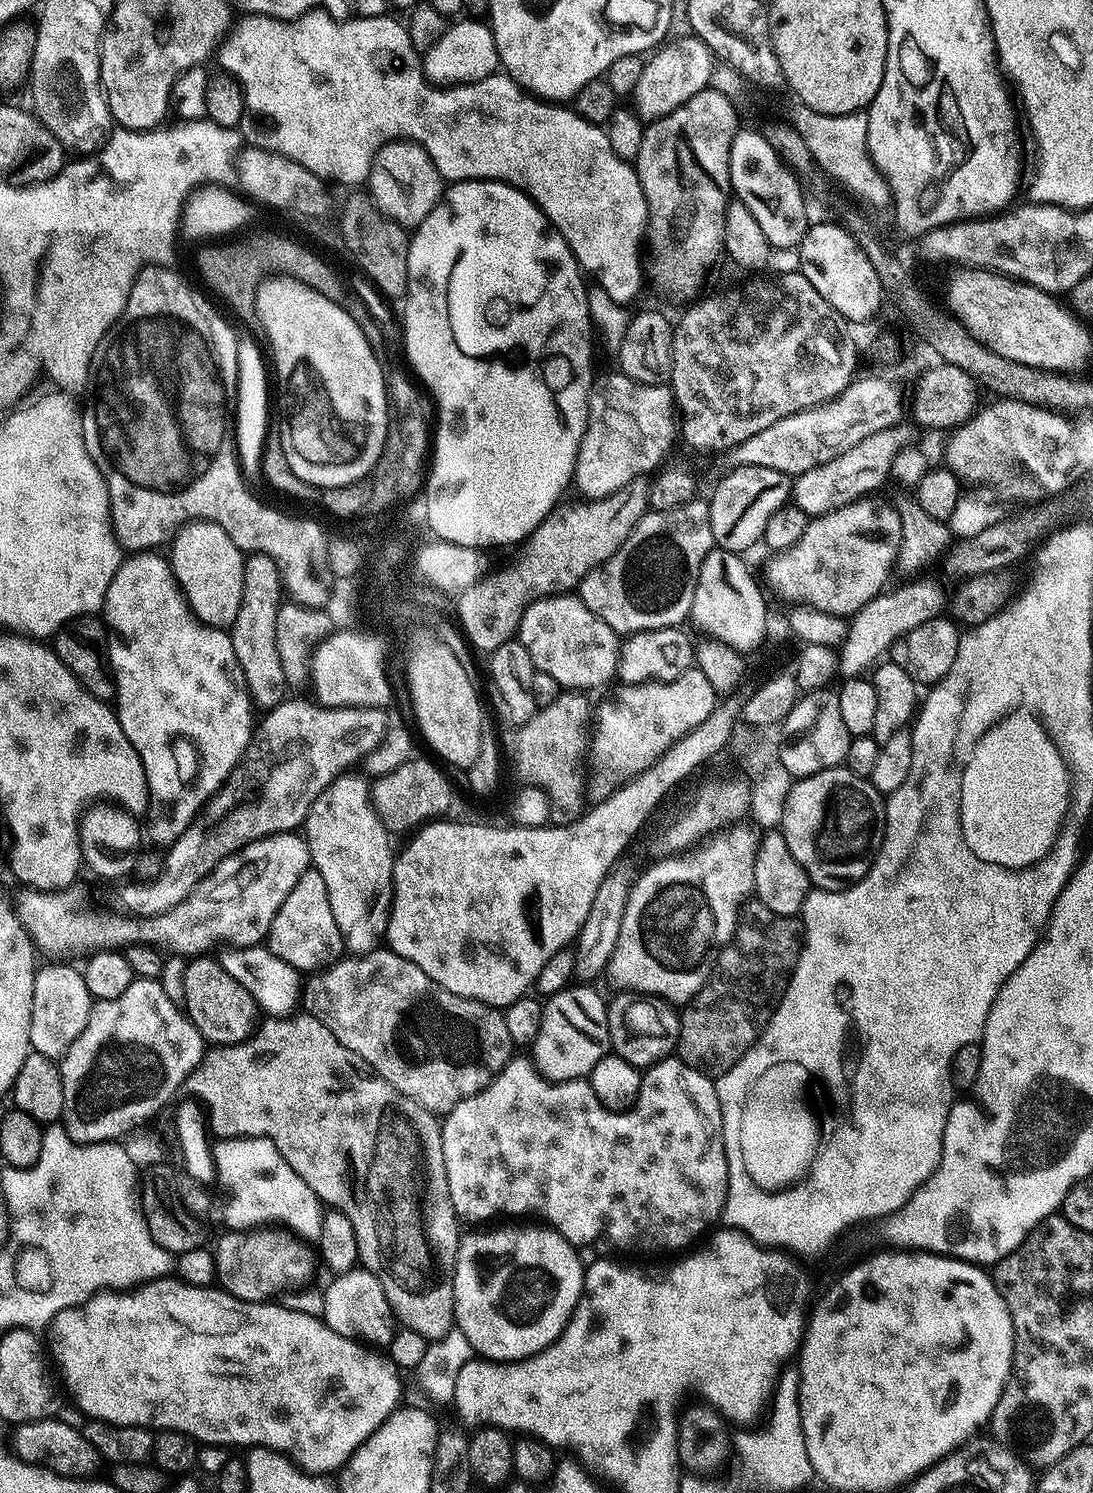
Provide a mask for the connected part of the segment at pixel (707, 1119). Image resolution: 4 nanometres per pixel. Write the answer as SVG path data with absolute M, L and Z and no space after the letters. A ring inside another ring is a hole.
M516 1054L481 1092L458 1102L458 1106L454 1106L446 1113L440 1125L440 1133L450 1202L457 1217L464 1222L469 1220L472 1226L483 1225L480 1224L483 1220L492 1220L495 1216L524 1216L520 1218L535 1218L543 1222L562 1238L570 1241L573 1246L591 1245L592 1241L607 1233L617 1249L633 1248L636 1252L672 1252L675 1248L687 1249L692 1246L687 1244L694 1243L700 1235L703 1237L713 1227L711 1224L715 1220L719 1221L724 1214L724 1203L728 1197L728 1159L724 1153L724 1123L716 1085L713 1077L686 1066L686 1062L678 1058L659 1060L657 1064L647 1069L640 1082L640 1093L636 1103L627 1112L612 1112L598 1102L587 1079L559 1082L545 1080L527 1055Z

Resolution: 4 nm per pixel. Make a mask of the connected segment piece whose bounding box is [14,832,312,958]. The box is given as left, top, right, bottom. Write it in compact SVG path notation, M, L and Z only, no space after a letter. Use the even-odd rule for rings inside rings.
M279 832L248 844L242 850L230 854L207 878L197 886L189 896L178 906L168 912L157 916L141 916L139 919L131 914L120 912L103 912L95 908L84 897L80 886L62 888L56 892L43 892L38 888L25 887L24 892L14 896L16 917L28 931L28 937L41 953L48 958L72 958L68 956L87 957L93 952L106 952L109 950L123 950L129 944L150 944L165 953L175 954L185 958L196 958L201 954L208 954L211 948L219 949L221 946L233 948L254 948L267 937L270 926L274 922L274 914L286 902L286 894L294 890L298 878L309 871L312 859L308 853L308 844L303 835L296 832Z

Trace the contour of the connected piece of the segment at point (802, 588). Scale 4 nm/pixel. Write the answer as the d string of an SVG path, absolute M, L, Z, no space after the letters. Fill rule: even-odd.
M876 498L855 500L844 508L811 517L806 526L806 534L802 534L802 538L798 538L794 546L767 557L769 560L764 568L764 576L768 579L769 586L782 599L789 600L789 605L822 610L841 618L855 616L874 597L881 595L885 591L884 583L887 582L888 575L893 575L894 572L902 526L899 514L891 503L879 504L872 499Z

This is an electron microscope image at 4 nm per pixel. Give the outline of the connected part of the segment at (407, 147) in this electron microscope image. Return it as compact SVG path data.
M390 140L376 151L366 181L366 191L382 215L389 216L405 230L414 230L434 210L443 196L446 184L438 166L423 144L411 140Z

